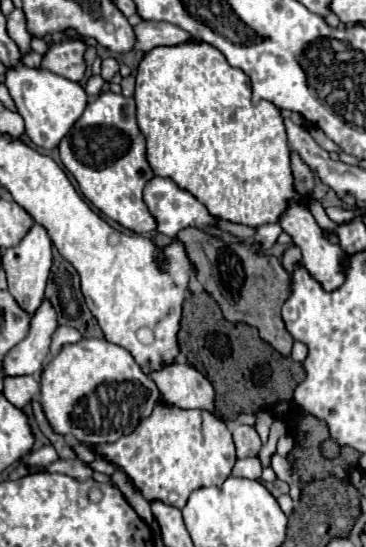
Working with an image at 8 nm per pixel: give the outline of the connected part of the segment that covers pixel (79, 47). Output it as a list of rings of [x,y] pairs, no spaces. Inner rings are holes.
[[[78,39],[50,41],[46,53],[42,55],[40,69],[50,69],[68,81],[80,81],[86,75],[86,43]]]

